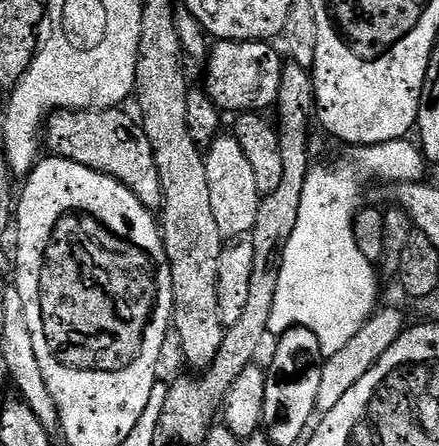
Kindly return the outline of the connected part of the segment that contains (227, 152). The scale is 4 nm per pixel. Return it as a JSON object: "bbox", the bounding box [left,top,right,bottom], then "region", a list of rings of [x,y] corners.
{"bbox":[205,135,261,239],"region":[[[220,135],[215,138],[205,153],[205,175],[209,179],[209,200],[213,202],[217,231],[221,231],[225,239],[246,238],[255,229],[261,194],[257,187],[257,175],[253,175],[253,167],[235,136]]]}

